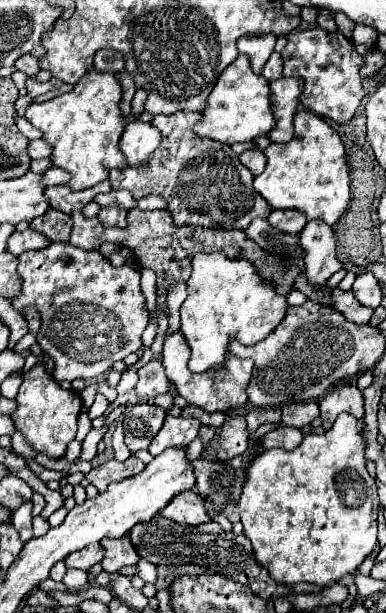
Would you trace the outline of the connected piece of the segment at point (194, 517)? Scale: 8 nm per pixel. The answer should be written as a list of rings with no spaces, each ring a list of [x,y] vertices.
[[[193,490],[173,496],[173,500],[165,508],[159,510],[159,514],[177,524],[189,524],[189,526],[201,526],[209,522],[203,498],[195,494]]]

